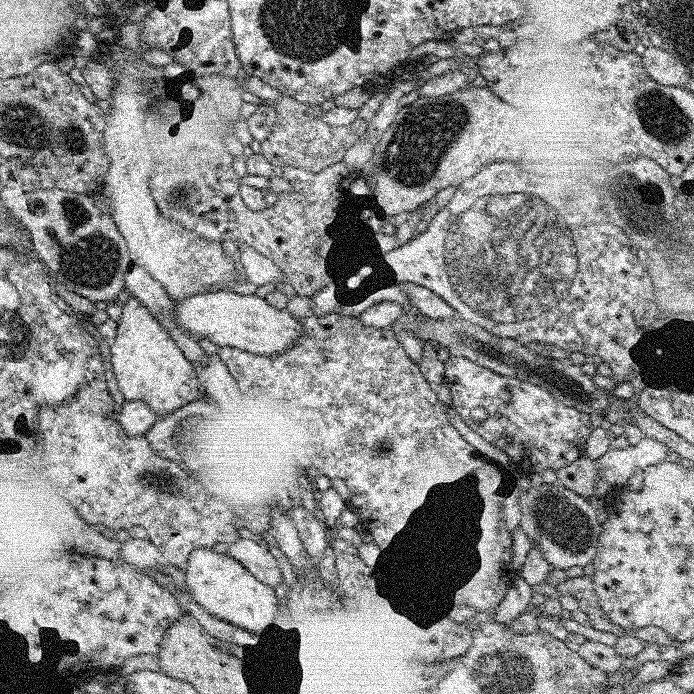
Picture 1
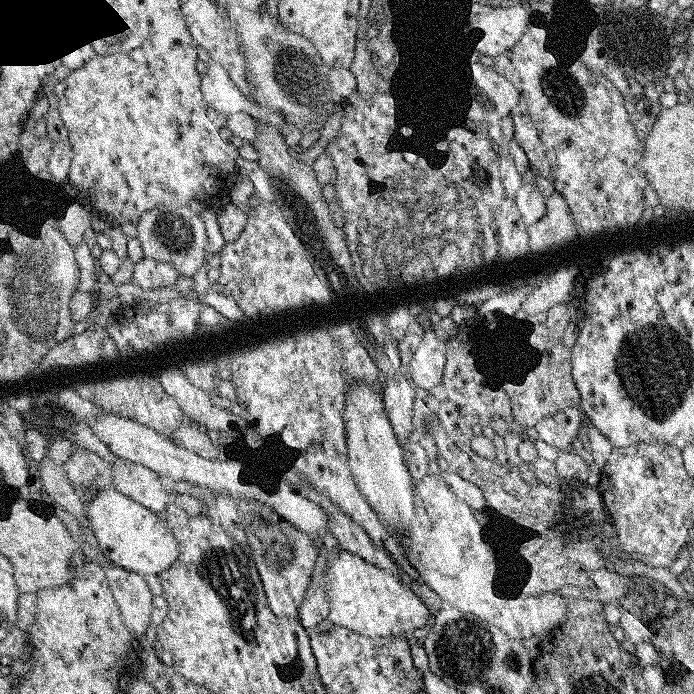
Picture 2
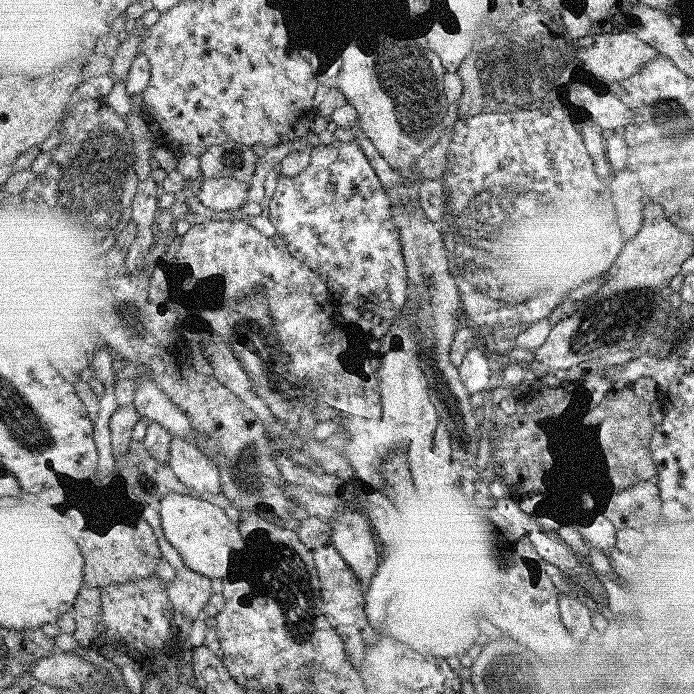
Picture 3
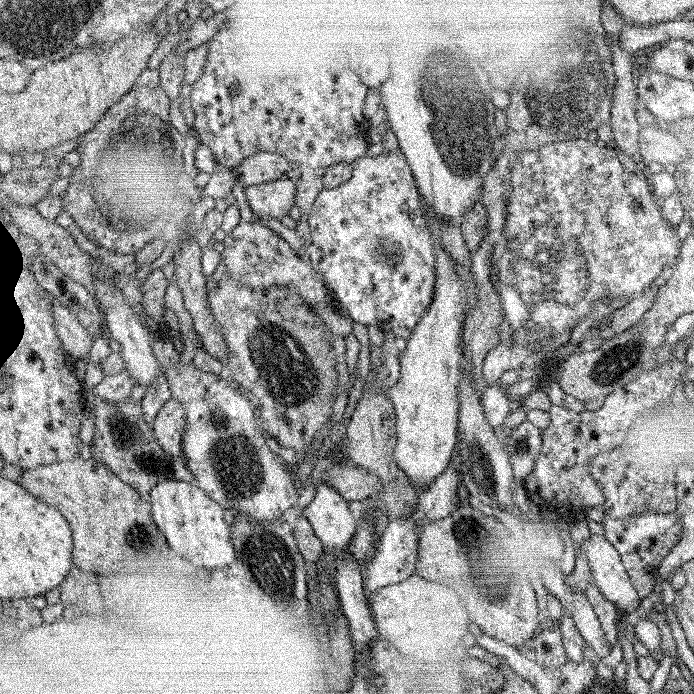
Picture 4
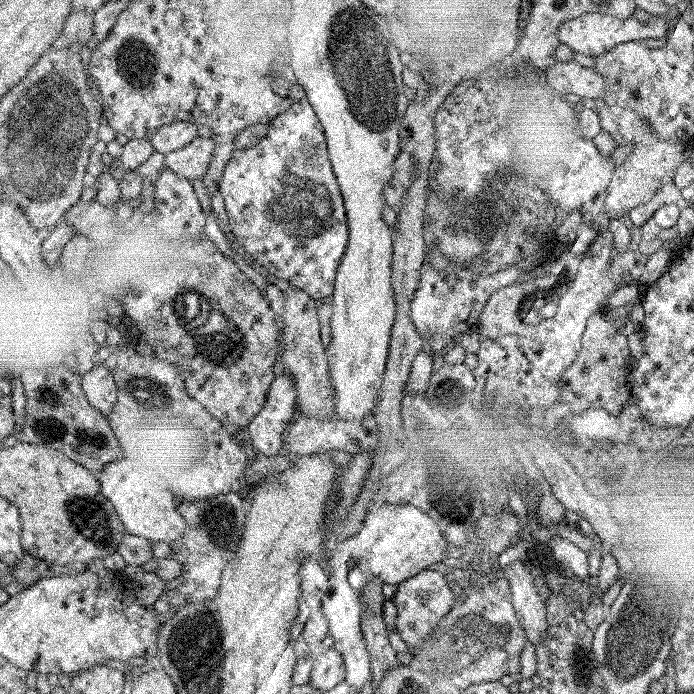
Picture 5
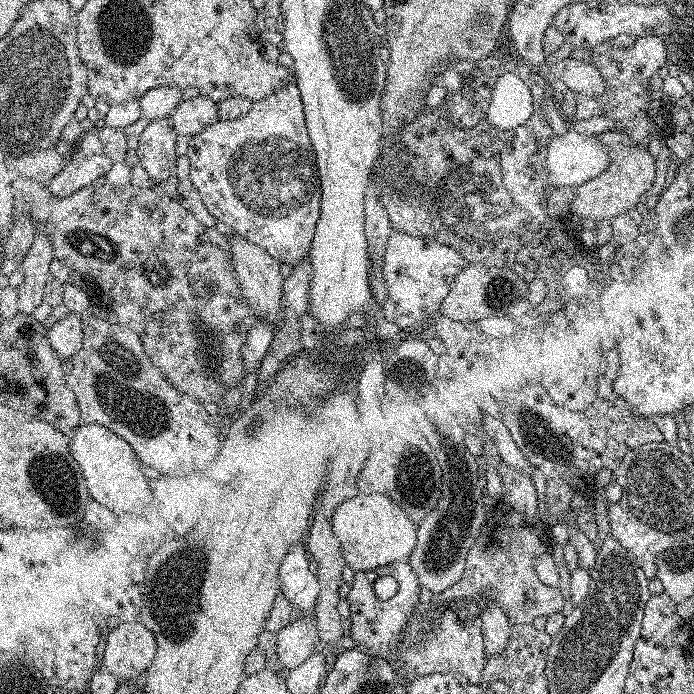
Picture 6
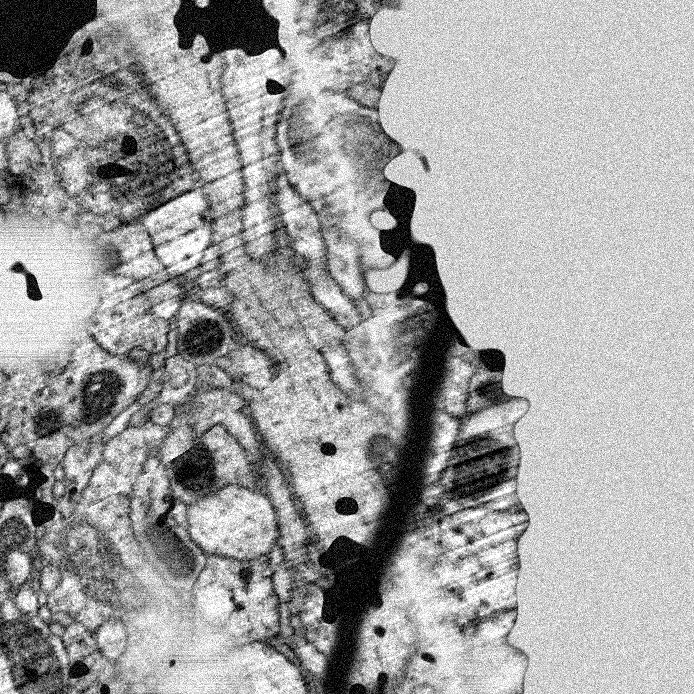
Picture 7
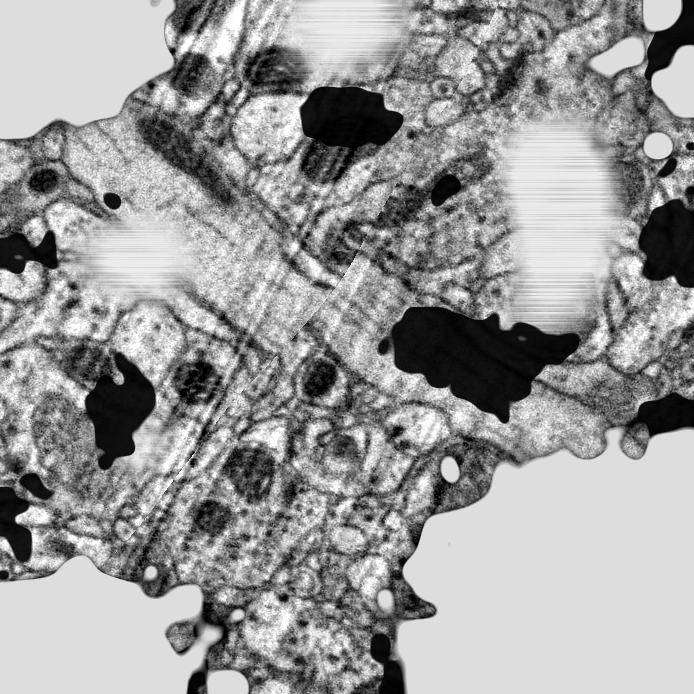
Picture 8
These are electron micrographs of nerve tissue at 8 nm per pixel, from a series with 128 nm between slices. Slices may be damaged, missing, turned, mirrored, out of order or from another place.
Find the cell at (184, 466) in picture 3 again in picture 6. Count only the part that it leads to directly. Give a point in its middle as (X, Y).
(66, 337)

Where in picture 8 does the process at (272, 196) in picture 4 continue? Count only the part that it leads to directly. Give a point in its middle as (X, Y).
(628, 273)

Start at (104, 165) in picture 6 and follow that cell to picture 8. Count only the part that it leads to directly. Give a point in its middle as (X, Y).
(619, 123)

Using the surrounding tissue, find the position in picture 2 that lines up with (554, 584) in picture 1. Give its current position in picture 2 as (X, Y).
(122, 255)

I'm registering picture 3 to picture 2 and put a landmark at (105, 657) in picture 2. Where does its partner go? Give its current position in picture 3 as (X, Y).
(152, 644)

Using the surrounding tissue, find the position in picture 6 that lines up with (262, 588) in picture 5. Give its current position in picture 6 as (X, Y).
(240, 542)

